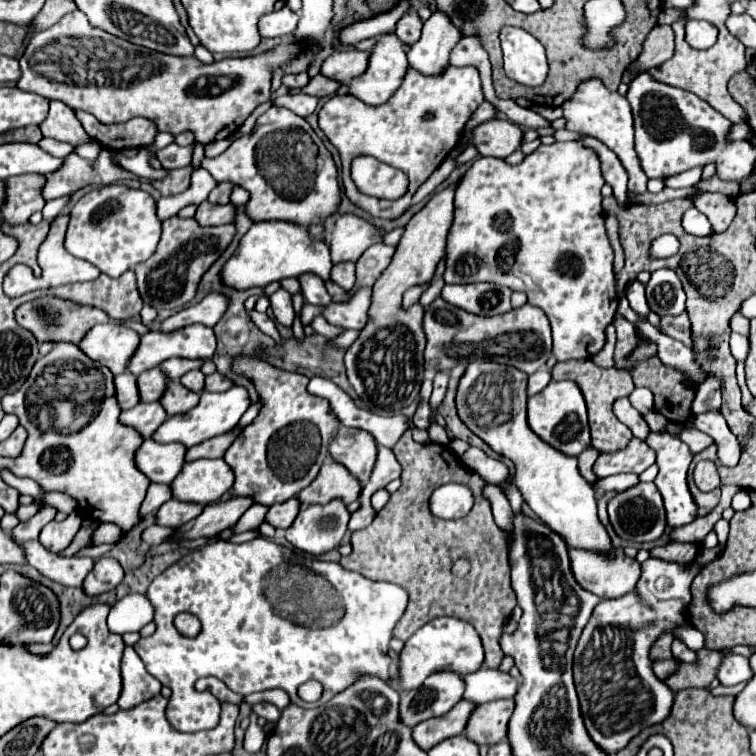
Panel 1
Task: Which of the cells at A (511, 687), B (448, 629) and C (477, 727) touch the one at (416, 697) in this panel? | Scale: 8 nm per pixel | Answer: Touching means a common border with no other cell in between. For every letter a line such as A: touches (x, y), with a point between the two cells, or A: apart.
A: touches (464, 686)
B: touches (433, 673)
C: apart

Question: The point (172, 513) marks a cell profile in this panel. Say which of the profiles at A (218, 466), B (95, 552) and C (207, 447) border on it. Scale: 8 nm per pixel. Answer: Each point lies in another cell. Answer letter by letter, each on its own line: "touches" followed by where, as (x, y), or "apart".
A: touches (188, 501)
B: apart
C: apart

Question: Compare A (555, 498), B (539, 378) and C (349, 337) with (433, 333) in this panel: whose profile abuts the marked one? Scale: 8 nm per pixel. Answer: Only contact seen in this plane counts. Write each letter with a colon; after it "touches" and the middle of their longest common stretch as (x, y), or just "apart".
A: touches (501, 363)
B: touches (536, 371)
C: apart

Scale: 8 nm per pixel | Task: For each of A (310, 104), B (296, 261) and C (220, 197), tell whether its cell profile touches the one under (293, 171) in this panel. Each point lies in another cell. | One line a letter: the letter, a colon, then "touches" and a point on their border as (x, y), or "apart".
A: touches (291, 111)
B: touches (296, 223)
C: touches (229, 181)

